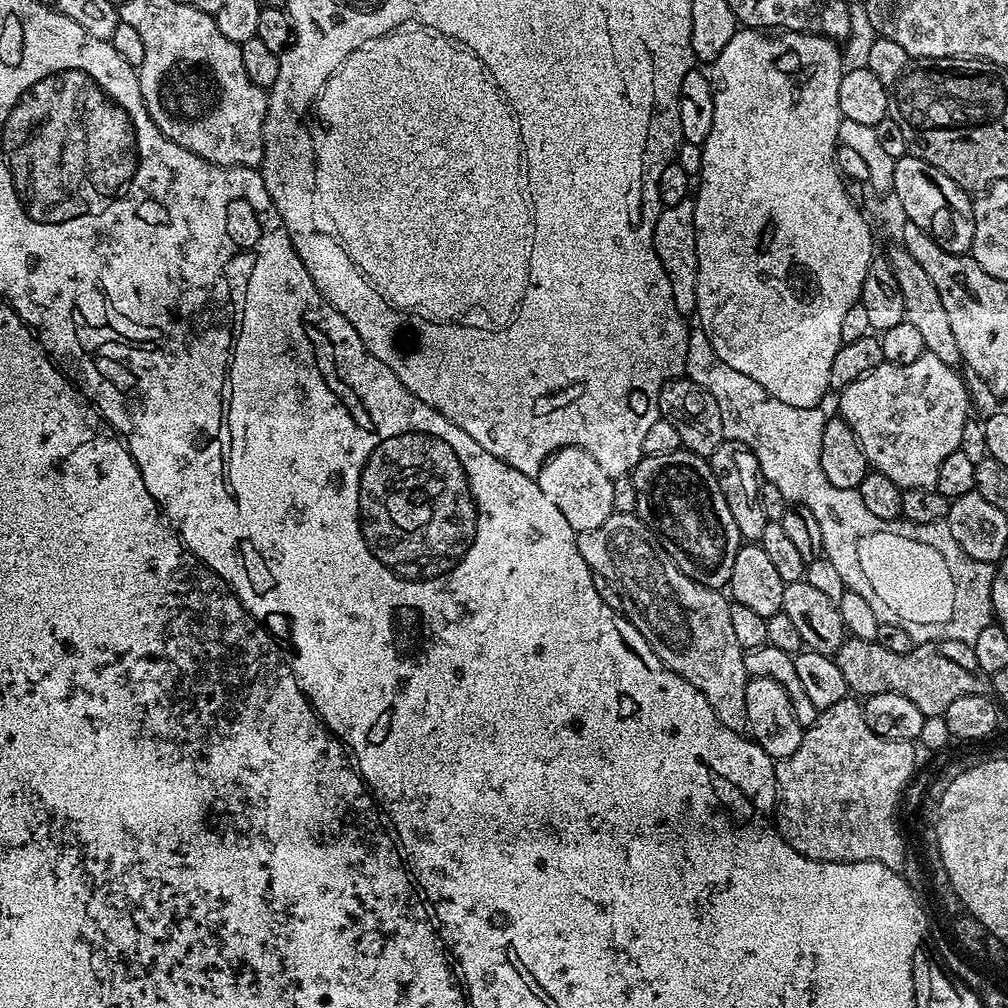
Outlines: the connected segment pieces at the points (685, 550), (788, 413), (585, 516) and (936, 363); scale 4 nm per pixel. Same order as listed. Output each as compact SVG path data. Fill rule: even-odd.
M687 450L658 458L644 455L630 477L637 495L636 515L656 535L678 570L707 588L720 590L728 585L742 537L722 490L718 490L711 463Z
M702 330L689 331L684 370L687 379L714 394L714 402L718 402L718 410L722 410L725 437L750 446L760 463L761 477L767 483L778 486L789 505L801 504L806 506L806 510L814 510L814 518L818 518L818 526L822 529L825 557L834 562L834 570L838 570L845 589L862 594L882 624L902 626L902 630L906 630L906 634L910 634L916 644L931 644L934 640L972 644L974 638L978 638L978 634L982 634L982 630L993 623L992 583L996 577L996 568L970 558L970 554L966 554L966 550L954 542L954 534L950 534L947 523L915 524L903 518L877 518L875 514L870 514L870 510L866 510L857 489L842 490L832 485L826 474L822 474L820 447L826 419L823 407L799 408L778 402L778 398L762 390L754 378L746 378L746 374L738 374L738 370L726 366Z
M580 447L560 448L553 452L544 461L536 481L546 498L550 498L550 502L561 510L566 522L578 534L597 529L614 512L613 477L606 474L601 464Z
M925 352L922 358L906 362L906 366L882 363L870 374L850 382L839 393L839 419L854 430L869 465L875 471L886 474L901 490L906 488L935 488L938 470L949 454L960 451L962 430L970 422L968 416L968 388L953 365L934 358Z

